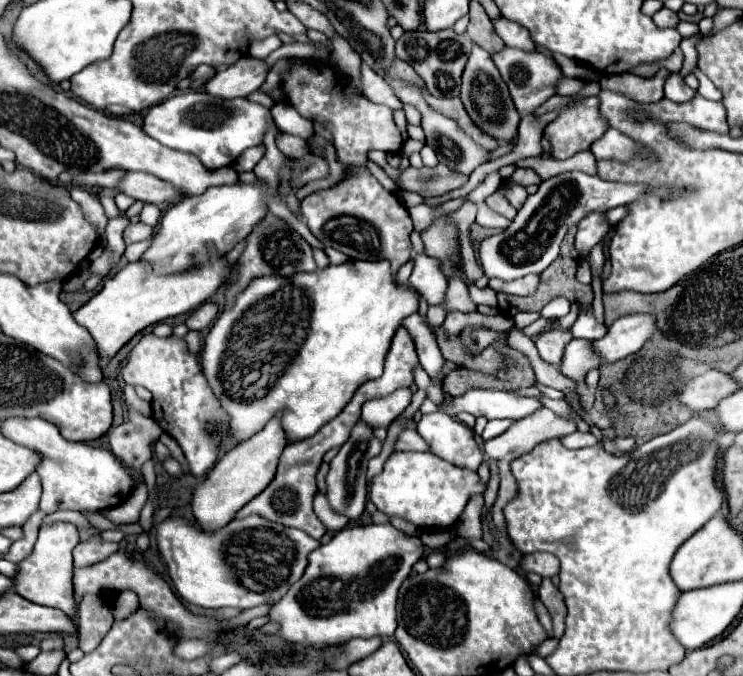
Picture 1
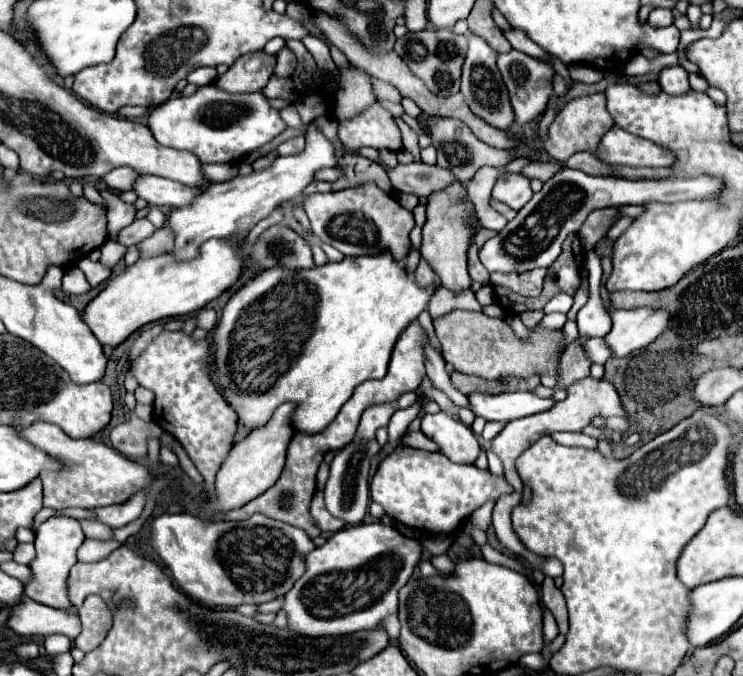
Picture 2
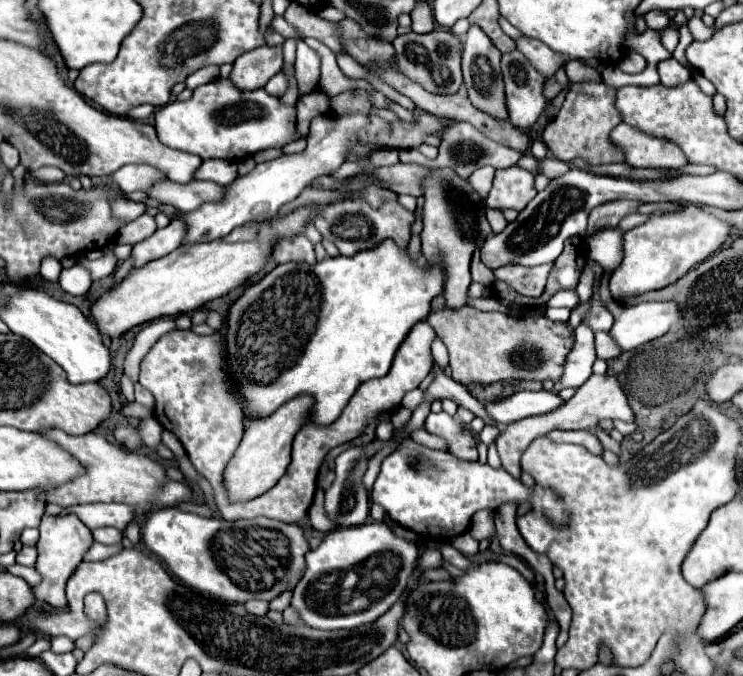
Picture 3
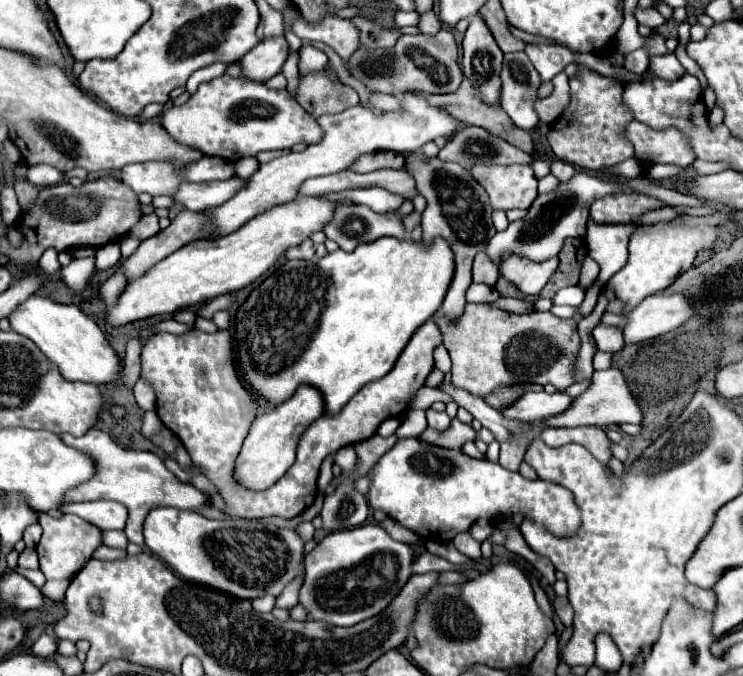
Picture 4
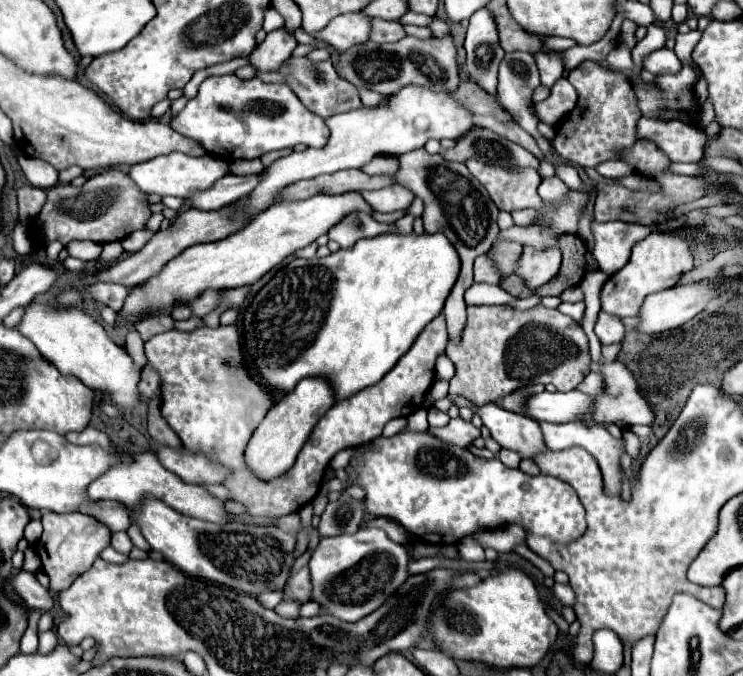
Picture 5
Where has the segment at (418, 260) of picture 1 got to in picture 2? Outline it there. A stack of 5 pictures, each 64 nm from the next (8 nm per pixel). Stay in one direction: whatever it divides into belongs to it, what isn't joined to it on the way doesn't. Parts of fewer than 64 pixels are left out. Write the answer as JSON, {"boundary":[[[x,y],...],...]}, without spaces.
{"boundary":[[[420,260],[420,264],[418,264],[418,268],[416,268],[416,282],[422,286],[422,284],[432,284],[432,282],[436,282],[436,284],[440,284],[440,280],[438,280],[438,276],[432,272],[432,268],[428,266],[428,262],[426,260]]]}

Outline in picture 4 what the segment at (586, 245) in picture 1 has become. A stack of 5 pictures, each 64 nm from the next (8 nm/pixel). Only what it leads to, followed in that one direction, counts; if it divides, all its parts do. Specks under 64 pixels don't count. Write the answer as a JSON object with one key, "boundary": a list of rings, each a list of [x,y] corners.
{"boundary":[[[612,194],[604,200],[596,200],[590,208],[590,216],[598,224],[616,224],[616,222],[634,222],[650,210],[662,208],[664,202],[646,194]]]}

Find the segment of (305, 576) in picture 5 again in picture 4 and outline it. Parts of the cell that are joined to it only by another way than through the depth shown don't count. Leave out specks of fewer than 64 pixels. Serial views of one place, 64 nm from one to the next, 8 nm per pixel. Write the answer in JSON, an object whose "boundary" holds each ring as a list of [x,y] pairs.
{"boundary":[[[300,574],[300,576],[296,576],[296,580],[292,580],[292,584],[288,584],[286,588],[284,588],[284,592],[278,596],[278,600],[276,600],[276,606],[278,608],[294,608],[300,600],[298,600],[298,594],[300,594],[300,584],[302,584],[302,580],[304,580],[304,574]]]}

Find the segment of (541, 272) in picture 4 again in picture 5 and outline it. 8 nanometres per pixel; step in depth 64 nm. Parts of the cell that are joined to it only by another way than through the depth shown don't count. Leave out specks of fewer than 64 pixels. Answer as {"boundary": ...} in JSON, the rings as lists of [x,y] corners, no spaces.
{"boundary":[[[524,246],[524,254],[516,266],[516,274],[522,276],[528,284],[528,288],[538,288],[546,284],[552,276],[556,276],[560,268],[560,248],[552,246],[548,250],[534,250]]]}

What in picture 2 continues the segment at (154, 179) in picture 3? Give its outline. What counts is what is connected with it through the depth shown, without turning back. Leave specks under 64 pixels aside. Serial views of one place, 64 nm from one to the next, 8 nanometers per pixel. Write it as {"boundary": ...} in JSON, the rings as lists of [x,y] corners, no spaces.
{"boundary":[[[120,166],[120,168],[112,170],[112,172],[108,172],[102,180],[104,180],[110,188],[114,188],[114,190],[118,190],[118,192],[126,192],[126,190],[132,188],[132,184],[134,184],[138,178],[140,178],[140,172],[136,172],[134,168],[124,168],[124,166]]]}

